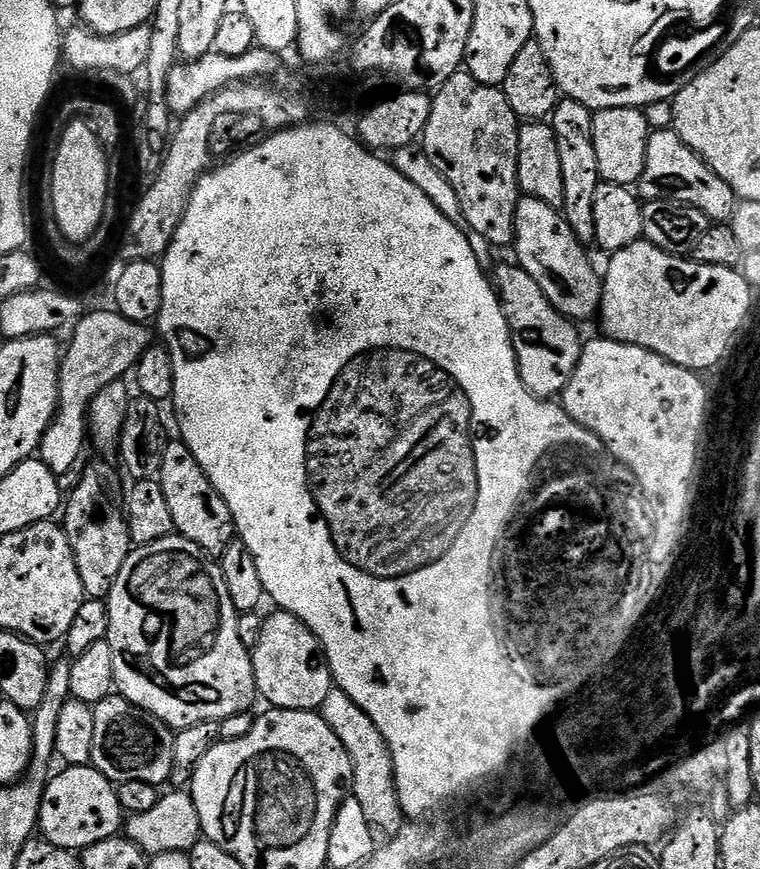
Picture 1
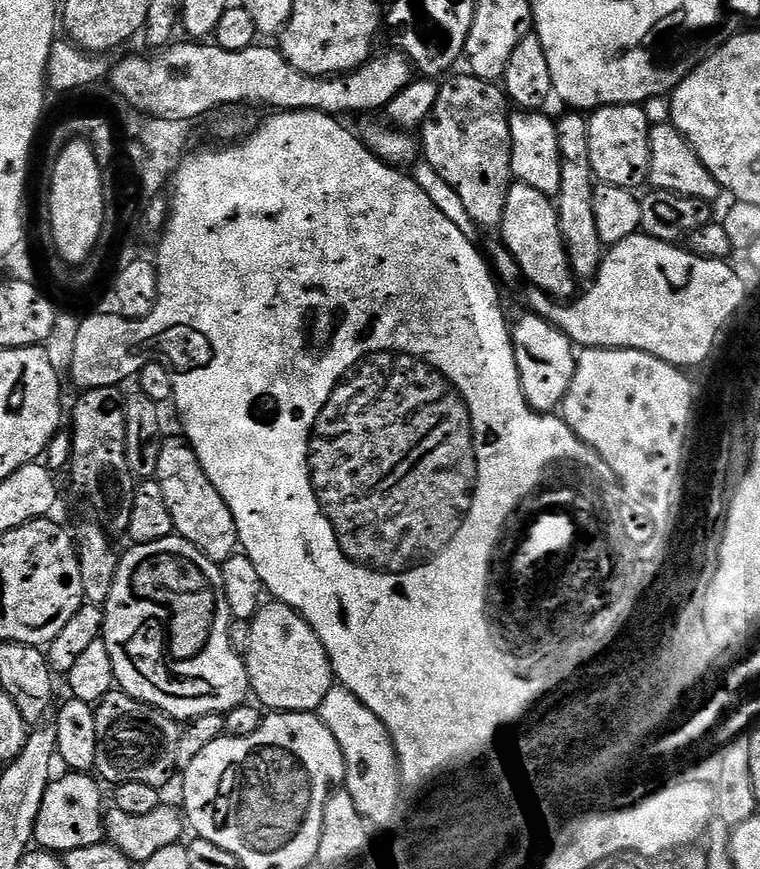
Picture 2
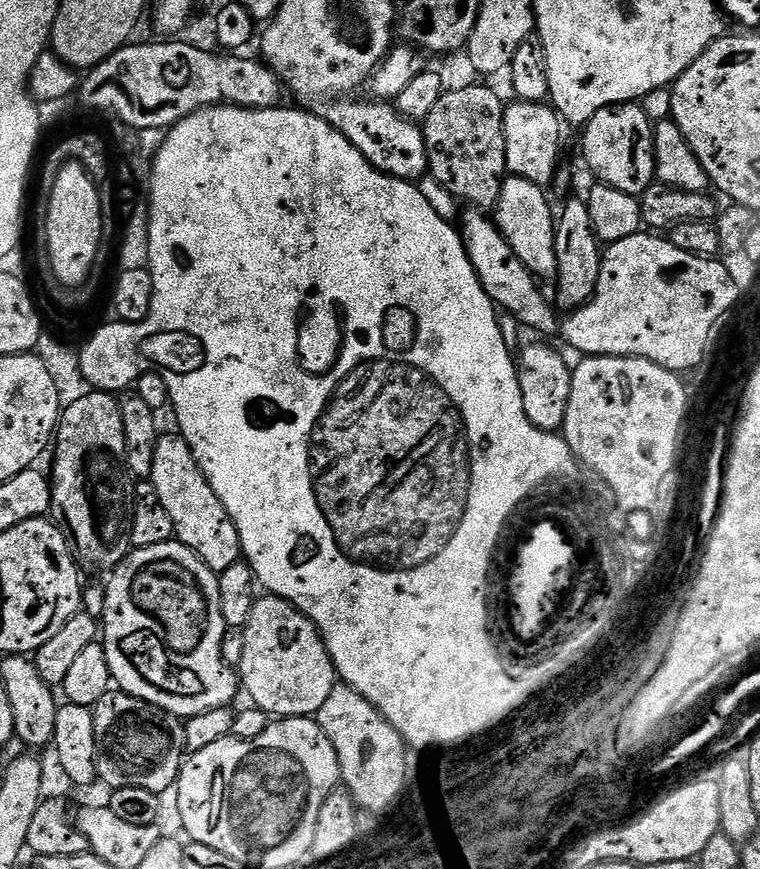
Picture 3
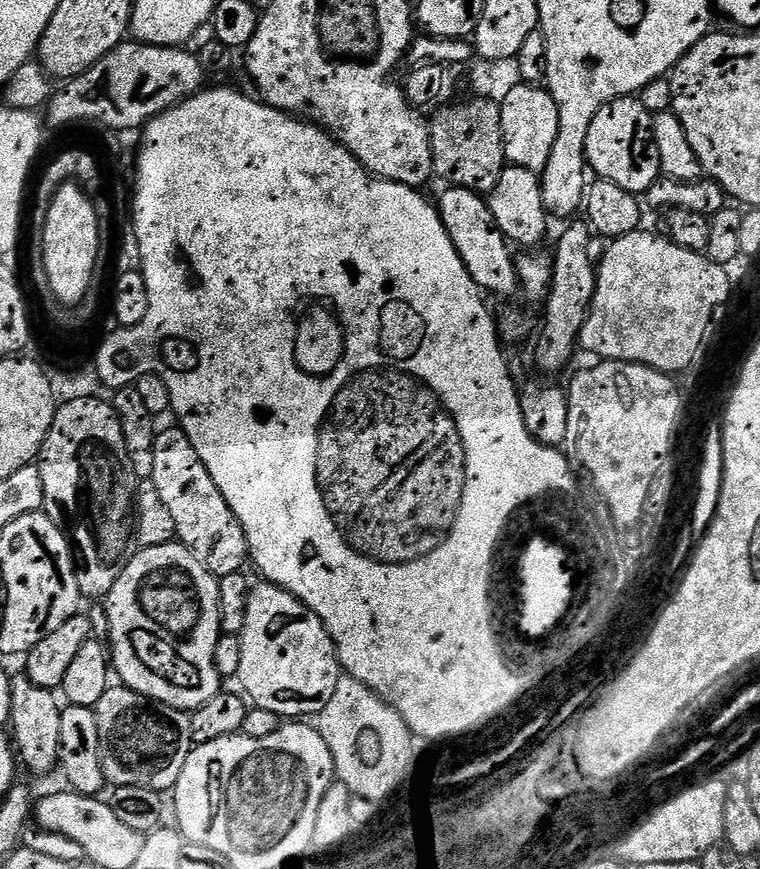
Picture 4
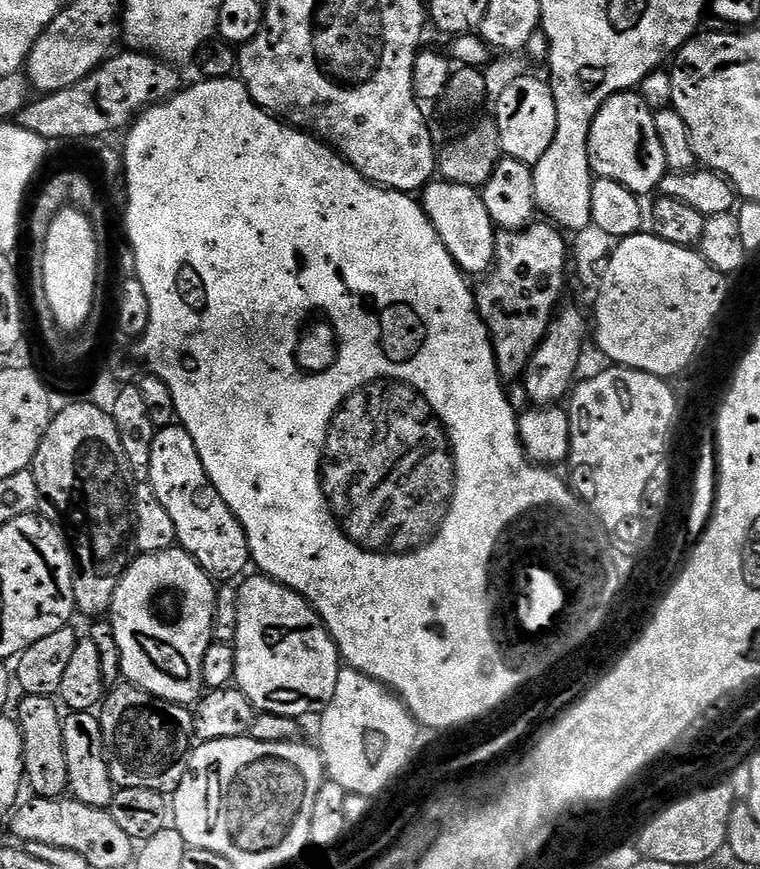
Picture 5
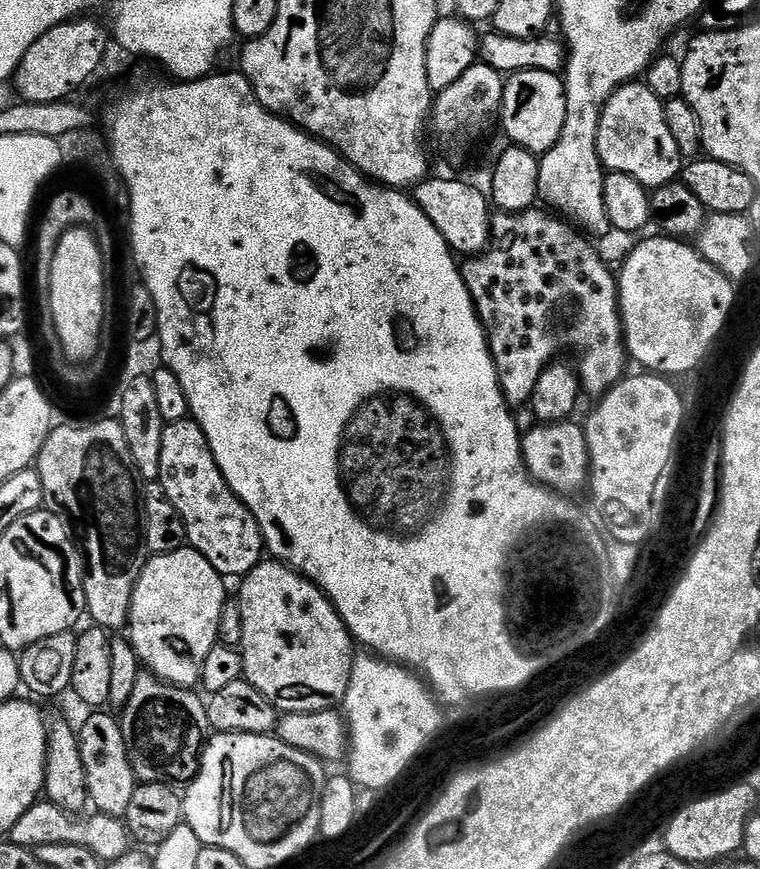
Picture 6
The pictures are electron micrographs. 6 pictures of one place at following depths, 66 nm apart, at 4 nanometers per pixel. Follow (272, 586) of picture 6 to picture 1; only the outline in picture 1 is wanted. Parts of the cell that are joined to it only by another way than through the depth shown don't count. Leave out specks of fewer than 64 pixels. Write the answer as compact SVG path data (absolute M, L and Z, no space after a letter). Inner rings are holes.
M276 610L273 613L273 616L270 614L264 616L262 634L255 648L251 649L256 691L263 699L265 696L269 700L267 703L274 708L303 712L317 711L326 702L326 694L330 694L330 690L334 687L328 660L324 657L316 635L297 616L291 616L289 612L283 610Z

